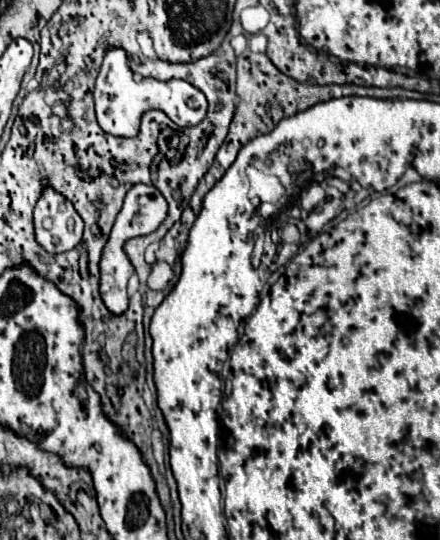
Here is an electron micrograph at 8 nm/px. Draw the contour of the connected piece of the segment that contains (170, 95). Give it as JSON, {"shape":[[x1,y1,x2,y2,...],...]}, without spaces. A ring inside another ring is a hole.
{"shape":[[111,49,105,55,101,65,97,83,95,83,95,113,103,131,115,137,135,137,139,133,141,115,149,109,161,109,171,117,171,121,179,127,197,125,207,113,207,99,199,89,191,83,175,79,171,81,155,81,155,79,135,79,129,61,125,59,123,49]]}

